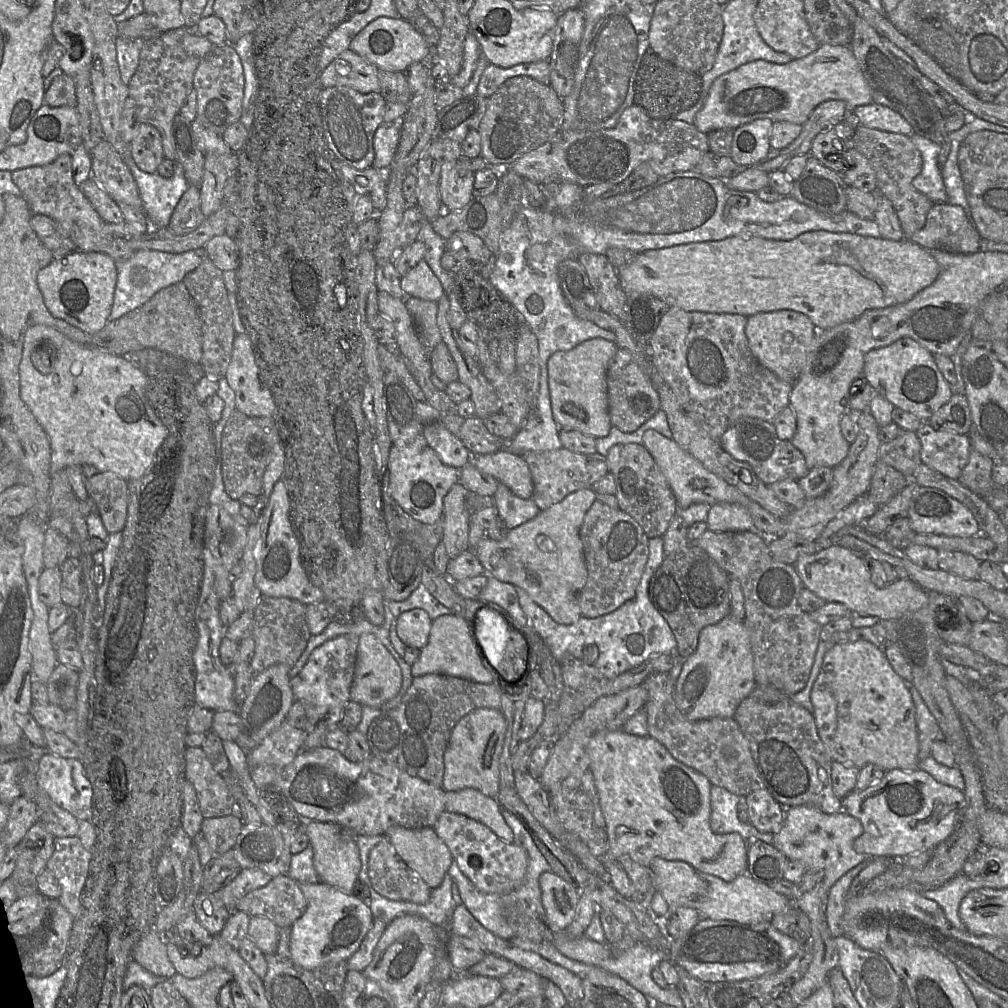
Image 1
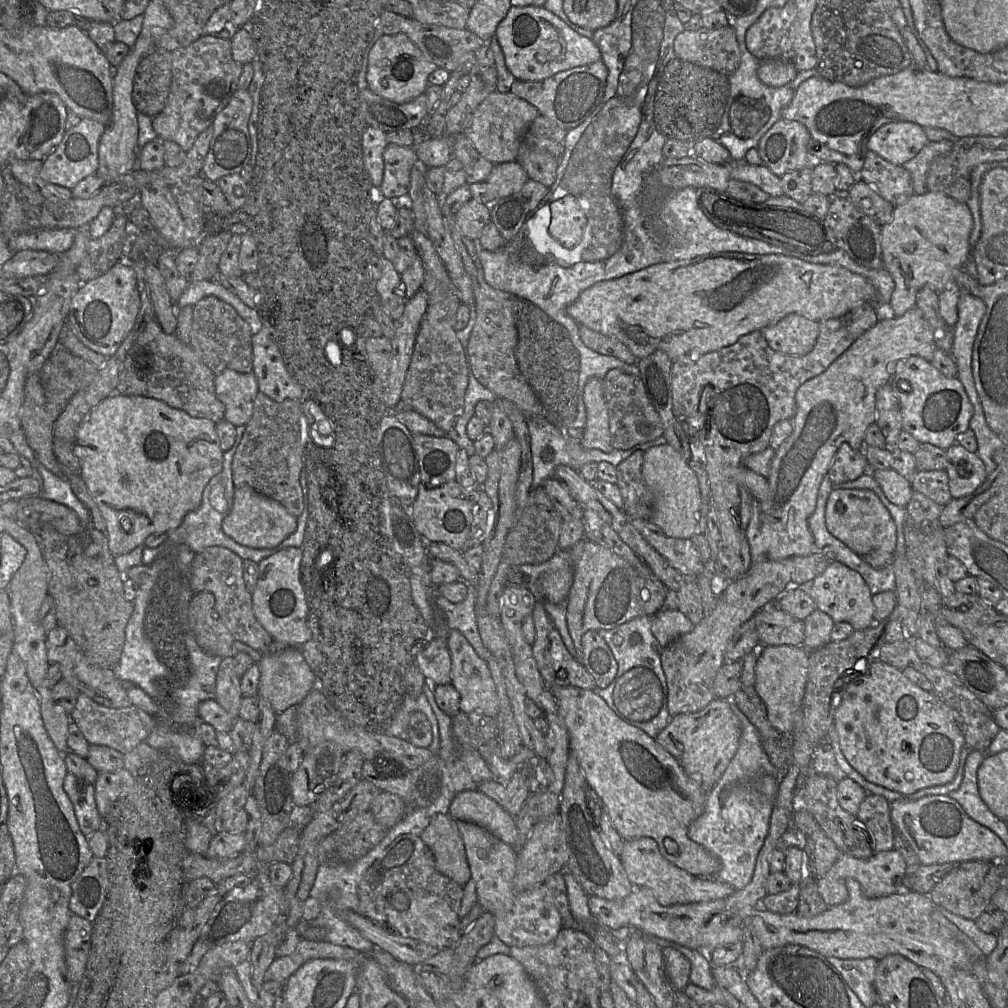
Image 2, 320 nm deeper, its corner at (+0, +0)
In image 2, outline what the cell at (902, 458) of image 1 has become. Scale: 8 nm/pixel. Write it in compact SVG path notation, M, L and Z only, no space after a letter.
M916 470L909 480L914 492L919 492L945 506L953 498L949 490L949 479L945 470Z

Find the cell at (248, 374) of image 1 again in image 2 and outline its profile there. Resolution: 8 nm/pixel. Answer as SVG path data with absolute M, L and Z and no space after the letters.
M264 326L252 335L252 357L252 373L259 392L277 402L305 400L303 388L287 371L277 345Z

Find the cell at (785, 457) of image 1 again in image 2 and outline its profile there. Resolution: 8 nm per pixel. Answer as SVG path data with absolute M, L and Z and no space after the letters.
M847 442L838 448L827 477L833 485L853 481L869 472L869 464L863 450L854 450Z

